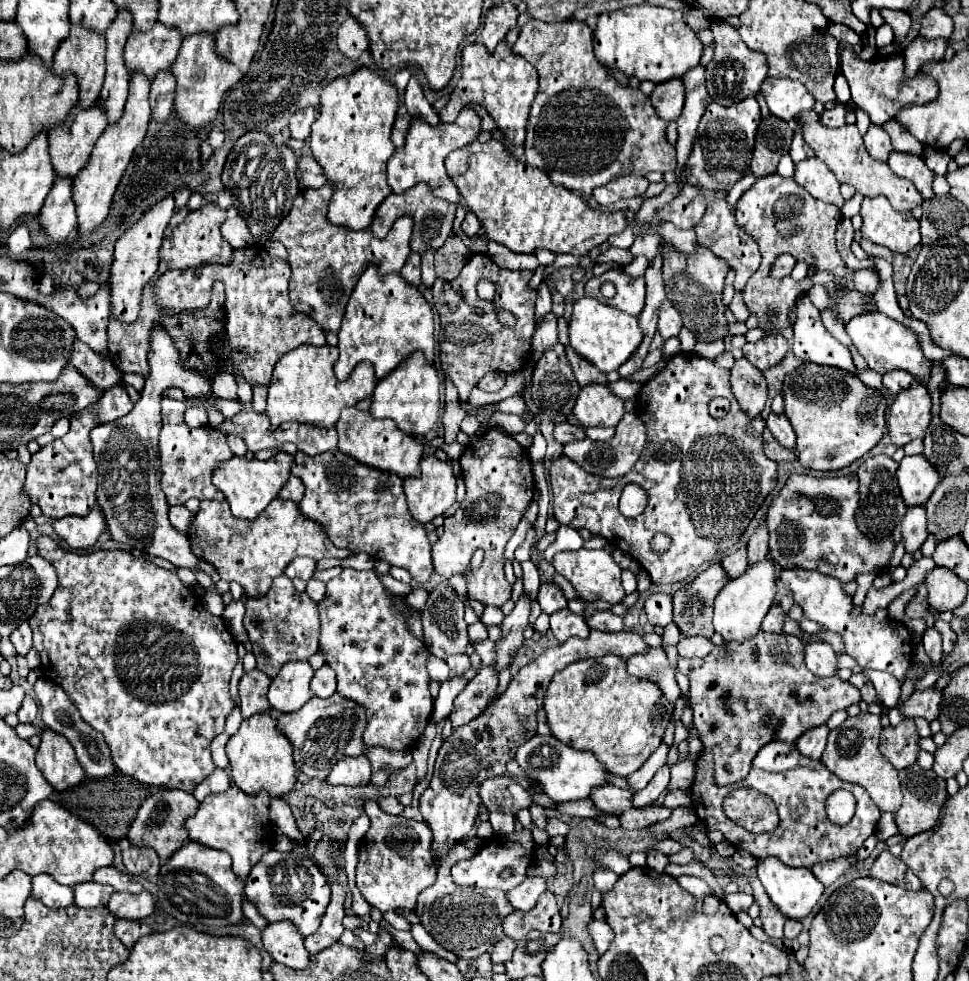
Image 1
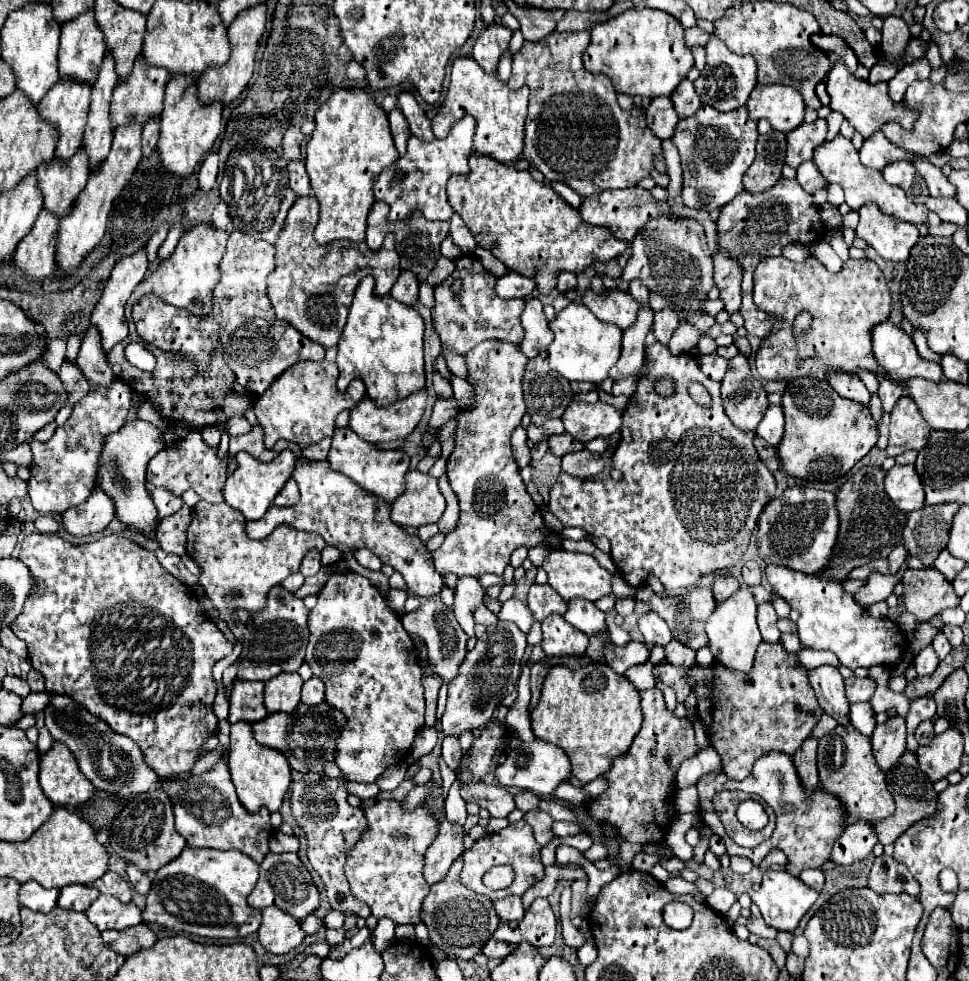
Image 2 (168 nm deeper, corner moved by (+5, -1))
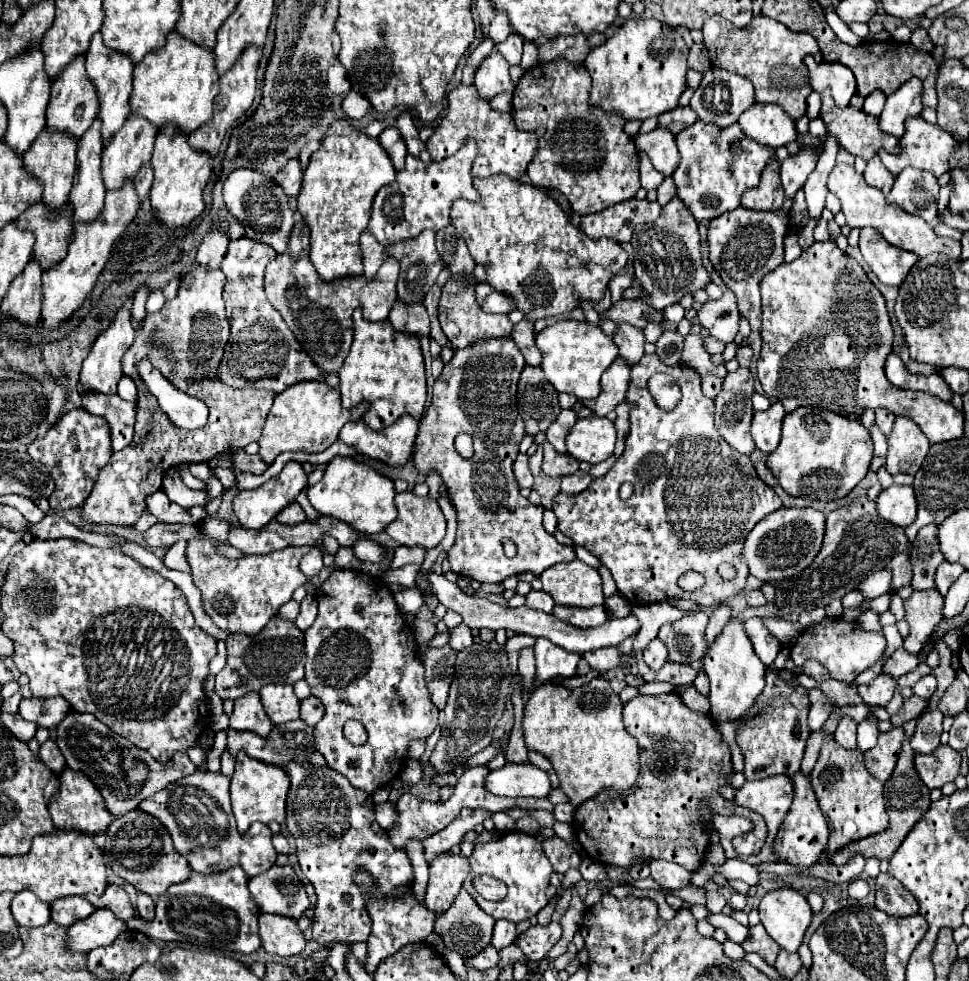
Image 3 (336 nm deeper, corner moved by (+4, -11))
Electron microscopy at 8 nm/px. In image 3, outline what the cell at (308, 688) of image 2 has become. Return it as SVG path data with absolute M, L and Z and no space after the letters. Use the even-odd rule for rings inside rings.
M309 696L305 700L301 700L301 720L309 726L317 726L317 722L321 720L323 716L323 704L315 698L315 696Z

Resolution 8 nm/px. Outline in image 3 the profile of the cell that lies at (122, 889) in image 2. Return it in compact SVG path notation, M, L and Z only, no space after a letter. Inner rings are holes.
M115 884L107 886L107 890L101 896L89 896L89 902L93 902L95 908L111 910L123 922L127 922L129 918L135 916L135 910L129 902L127 892L121 886L115 886Z

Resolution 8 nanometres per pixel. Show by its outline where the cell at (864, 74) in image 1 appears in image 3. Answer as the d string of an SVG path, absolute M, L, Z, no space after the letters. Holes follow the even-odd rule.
M825 92L825 96L821 96L821 112L819 118L825 122L827 134L833 136L837 140L837 144L847 150L853 156L861 156L863 160L871 160L879 150L897 150L899 148L899 140L895 140L893 136L887 136L879 130L877 118L875 116L867 116L863 110L857 108L837 108L829 96L829 92Z

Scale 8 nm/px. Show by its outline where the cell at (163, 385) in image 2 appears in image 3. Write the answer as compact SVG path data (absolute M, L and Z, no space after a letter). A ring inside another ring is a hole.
M197 266L195 274L181 278L179 292L173 300L165 302L161 312L149 314L143 328L137 330L133 346L123 356L123 370L139 388L137 422L131 444L113 454L109 464L101 468L93 492L83 504L83 518L95 524L135 524L145 512L145 496L161 488L163 474L183 462L209 462L219 454L233 454L261 436L263 422L273 404L275 392L253 390L253 394L225 394L227 386L219 382L219 364L225 344L229 340L229 320L225 316L225 302L221 298L225 274L209 266ZM149 356L151 364L175 384L181 392L203 400L209 408L209 420L199 430L175 428L165 412L159 408L157 398L147 390L137 372L137 362Z

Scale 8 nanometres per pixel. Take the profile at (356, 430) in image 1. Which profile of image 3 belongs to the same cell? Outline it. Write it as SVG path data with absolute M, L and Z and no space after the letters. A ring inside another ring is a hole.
M335 456L329 462L323 480L317 482L315 486L309 486L307 498L319 514L341 520L357 532L367 532L367 534L383 532L383 528L387 528L391 520L397 518L397 508L393 502L395 498L393 482L377 474L373 468L355 462L353 458Z

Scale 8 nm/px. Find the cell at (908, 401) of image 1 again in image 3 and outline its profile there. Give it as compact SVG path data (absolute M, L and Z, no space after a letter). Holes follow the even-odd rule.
M905 416L895 418L889 436L889 450L885 468L889 474L917 474L931 444L927 436Z

